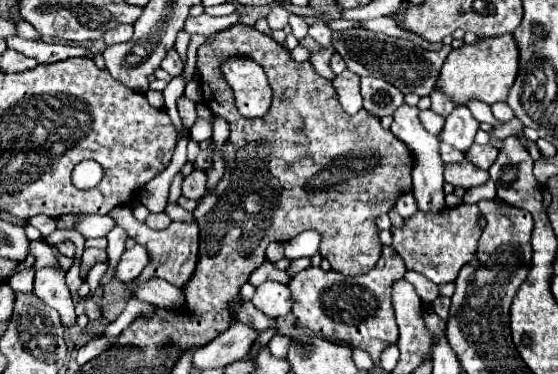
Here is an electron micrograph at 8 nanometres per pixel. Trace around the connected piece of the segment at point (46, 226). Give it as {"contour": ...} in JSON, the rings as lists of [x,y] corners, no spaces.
{"contour":[[[37,216],[37,218],[31,218],[29,220],[29,224],[31,226],[35,226],[41,234],[43,234],[43,238],[47,238],[57,226],[55,226],[55,220],[53,218],[45,218],[45,216]]]}

